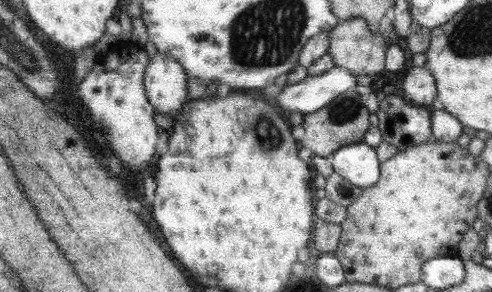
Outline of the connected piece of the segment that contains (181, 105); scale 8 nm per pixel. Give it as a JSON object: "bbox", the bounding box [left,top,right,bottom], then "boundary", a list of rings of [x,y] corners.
{"bbox":[145,52,189,118],"boundary":[[[156,52],[156,57],[151,60],[145,75],[145,86],[149,100],[161,115],[171,115],[176,118],[179,111],[185,109],[189,102],[189,74],[180,61],[165,53]]]}

